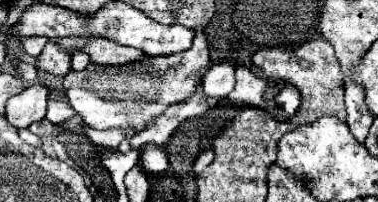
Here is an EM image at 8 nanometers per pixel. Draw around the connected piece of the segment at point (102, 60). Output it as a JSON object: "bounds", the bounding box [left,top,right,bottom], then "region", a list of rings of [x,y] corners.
{"bounds":[58,39,142,65],"region":[[[58,39],[58,43],[68,53],[72,53],[74,49],[86,51],[92,57],[92,63],[98,63],[98,65],[124,65],[124,63],[138,61],[142,57],[142,53],[138,49],[116,45],[116,43],[110,43],[110,41],[104,41],[104,39],[96,39],[96,41]]]}

